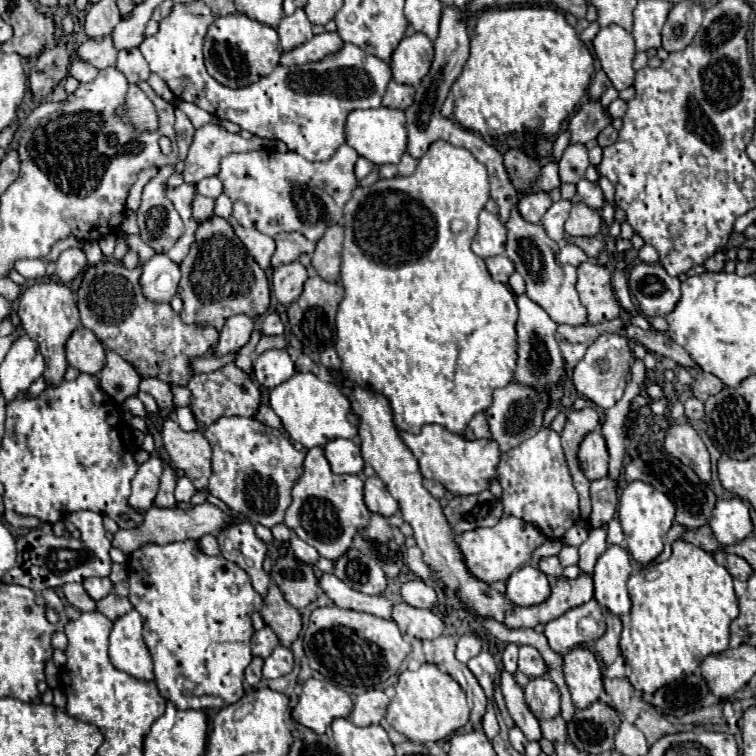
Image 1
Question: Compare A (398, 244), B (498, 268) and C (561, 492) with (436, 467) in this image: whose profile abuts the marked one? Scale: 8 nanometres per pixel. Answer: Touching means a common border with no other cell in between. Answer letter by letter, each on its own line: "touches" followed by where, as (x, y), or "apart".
A: touches (431, 423)
B: apart
C: touches (496, 467)

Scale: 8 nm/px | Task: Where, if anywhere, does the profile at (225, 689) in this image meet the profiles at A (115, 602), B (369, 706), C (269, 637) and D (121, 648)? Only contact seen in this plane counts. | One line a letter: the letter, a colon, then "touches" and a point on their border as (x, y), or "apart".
A: touches (130, 602)
B: apart
C: touches (251, 644)
D: touches (145, 642)

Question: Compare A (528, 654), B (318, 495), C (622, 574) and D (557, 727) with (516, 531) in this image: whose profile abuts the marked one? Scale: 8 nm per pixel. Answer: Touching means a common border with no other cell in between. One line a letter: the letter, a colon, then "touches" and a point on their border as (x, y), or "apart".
A: apart
B: apart
C: apart
D: apart

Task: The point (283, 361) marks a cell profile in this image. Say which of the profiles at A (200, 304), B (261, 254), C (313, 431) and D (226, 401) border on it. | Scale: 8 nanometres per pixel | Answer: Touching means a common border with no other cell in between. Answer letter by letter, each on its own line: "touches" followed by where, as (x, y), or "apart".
A: apart
B: apart
C: touches (281, 383)
D: touches (257, 383)

